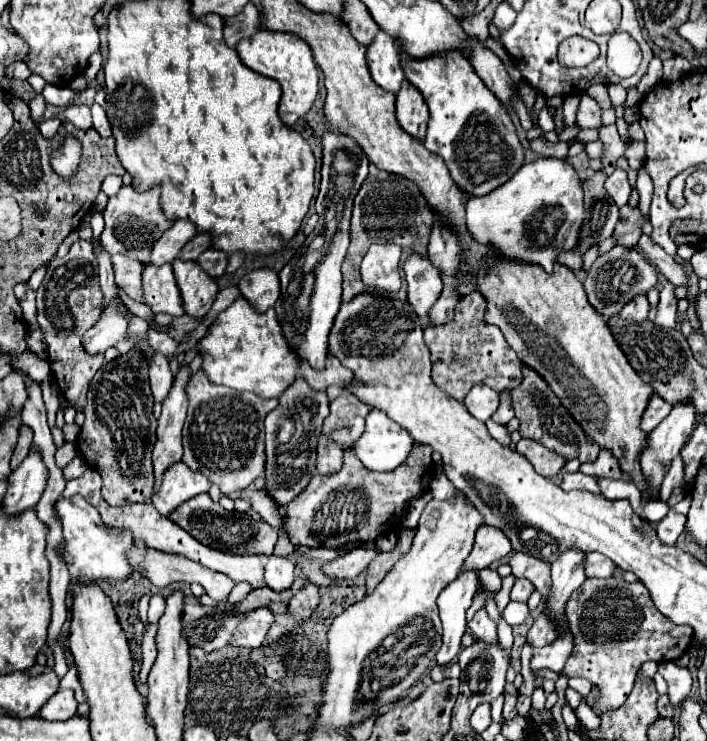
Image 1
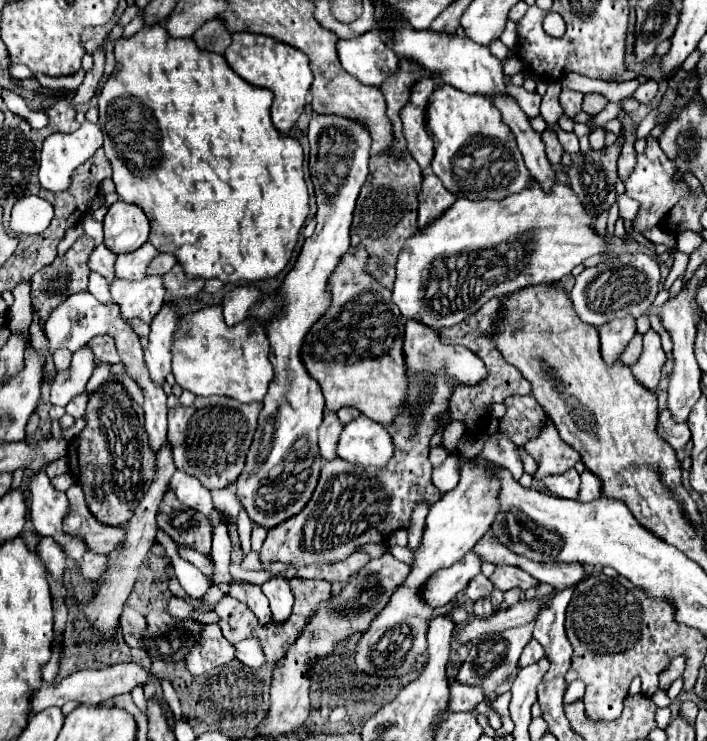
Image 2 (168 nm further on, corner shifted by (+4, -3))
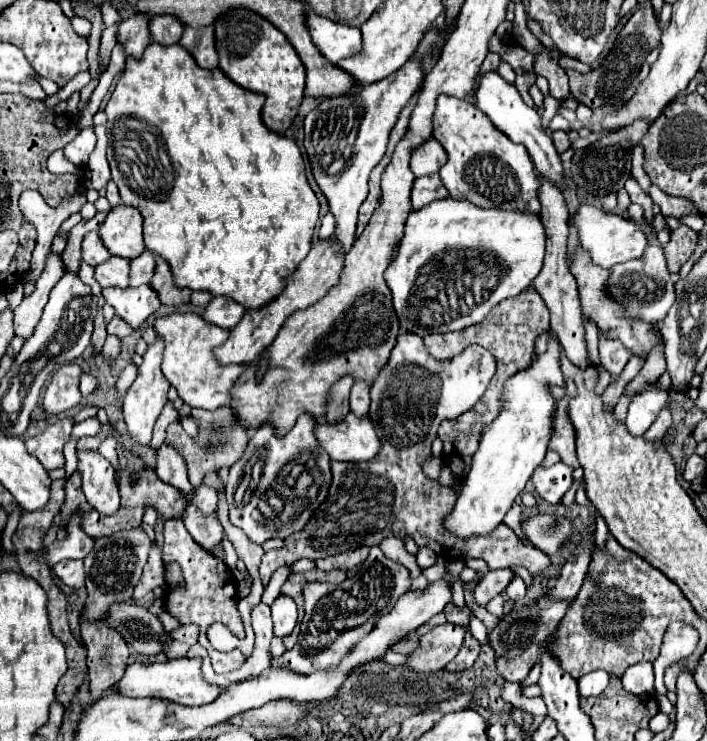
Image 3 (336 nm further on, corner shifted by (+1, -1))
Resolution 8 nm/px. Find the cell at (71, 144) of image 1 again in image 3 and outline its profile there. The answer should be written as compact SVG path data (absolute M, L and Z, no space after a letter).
M85 128L79 132L79 136L73 142L69 142L63 148L63 154L75 166L85 166L93 150L95 150L95 132L93 128Z

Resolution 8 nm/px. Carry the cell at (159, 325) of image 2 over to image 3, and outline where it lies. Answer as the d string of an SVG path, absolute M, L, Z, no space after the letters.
M157 336L155 342L143 354L143 364L139 366L137 378L129 386L129 390L125 394L125 400L123 400L123 414L125 414L125 422L129 426L129 434L133 434L139 444L149 444L153 424L159 418L159 414L161 414L161 410L163 410L163 406L167 402L169 382L167 382L167 378L163 378L163 372L159 370L161 356L163 356L163 338Z

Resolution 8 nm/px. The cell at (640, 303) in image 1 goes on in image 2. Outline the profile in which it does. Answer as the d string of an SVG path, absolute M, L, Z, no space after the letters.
M630 316L620 318L620 320L612 320L604 326L600 326L598 334L600 334L602 358L606 364L612 366L618 360L618 356L624 352L628 342L634 338L636 322Z

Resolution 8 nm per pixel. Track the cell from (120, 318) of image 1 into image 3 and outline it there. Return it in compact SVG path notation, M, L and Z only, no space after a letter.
M71 364L61 366L53 374L53 380L47 386L45 396L43 396L45 412L55 416L55 414L75 408L81 402L81 392L79 392L81 374L83 374L83 368L77 368Z

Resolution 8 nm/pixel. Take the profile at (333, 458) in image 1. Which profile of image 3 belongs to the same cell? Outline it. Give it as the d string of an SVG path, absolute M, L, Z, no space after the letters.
M341 378L333 388L331 388L331 398L329 398L329 406L327 406L327 414L325 420L327 422L339 422L339 418L343 418L343 414L349 414L349 390L353 386L353 380Z

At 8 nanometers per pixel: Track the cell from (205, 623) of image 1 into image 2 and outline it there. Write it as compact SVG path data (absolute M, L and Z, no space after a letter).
M154 610L146 616L146 630L142 642L152 658L164 662L180 662L190 648L200 640L200 628L204 624L194 620L172 618L166 610Z

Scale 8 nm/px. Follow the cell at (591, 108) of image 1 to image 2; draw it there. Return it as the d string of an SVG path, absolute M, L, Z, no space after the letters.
M562 88L560 92L560 106L564 108L566 116L574 116L582 110L582 96L580 92L574 92L574 90L568 90L568 88Z

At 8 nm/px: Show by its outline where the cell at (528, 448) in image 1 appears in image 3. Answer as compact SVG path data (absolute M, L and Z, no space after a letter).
M569 380L567 382L567 398L561 398L557 402L557 408L555 408L553 436L551 436L551 442L549 442L549 450L555 450L567 466L579 468L579 460L577 460L577 454L575 454L575 430L573 430L569 418L567 418L567 402L569 402L571 396L575 396L575 386Z

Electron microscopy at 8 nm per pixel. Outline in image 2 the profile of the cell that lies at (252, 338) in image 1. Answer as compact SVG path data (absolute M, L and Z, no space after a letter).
M208 306L182 316L170 352L176 382L182 390L190 390L196 396L228 396L238 402L260 402L274 376L268 360L270 344L264 328L260 328L256 320L226 326L220 306Z

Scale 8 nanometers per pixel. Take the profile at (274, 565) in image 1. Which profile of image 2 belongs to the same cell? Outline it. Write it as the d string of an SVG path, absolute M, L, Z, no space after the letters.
M280 576L272 578L270 582L262 584L262 592L270 600L270 610L274 614L274 622L284 624L290 618L292 604L294 604L294 596L288 586L288 580L284 580Z

